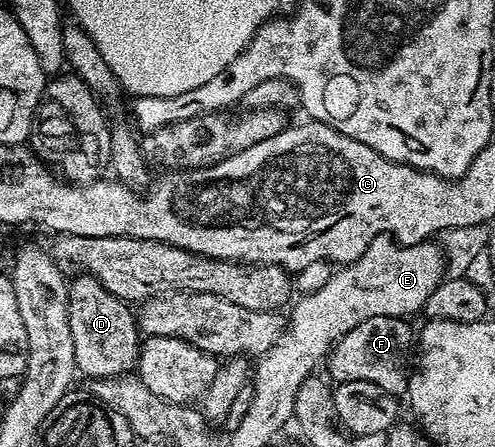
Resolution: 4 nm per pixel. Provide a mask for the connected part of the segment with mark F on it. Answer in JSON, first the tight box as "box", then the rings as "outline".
{"box":[325,317,413,398],"outline":[[[374,317],[365,319],[365,323],[357,323],[353,331],[332,345],[325,361],[326,376],[335,383],[351,380],[373,383],[389,396],[402,398],[409,384],[407,364],[413,361],[413,329],[411,333],[407,324],[401,317]]]}

